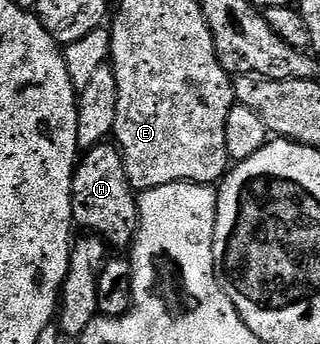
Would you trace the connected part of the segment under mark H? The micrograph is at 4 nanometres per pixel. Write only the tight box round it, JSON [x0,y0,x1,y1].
[72,143,138,250]

